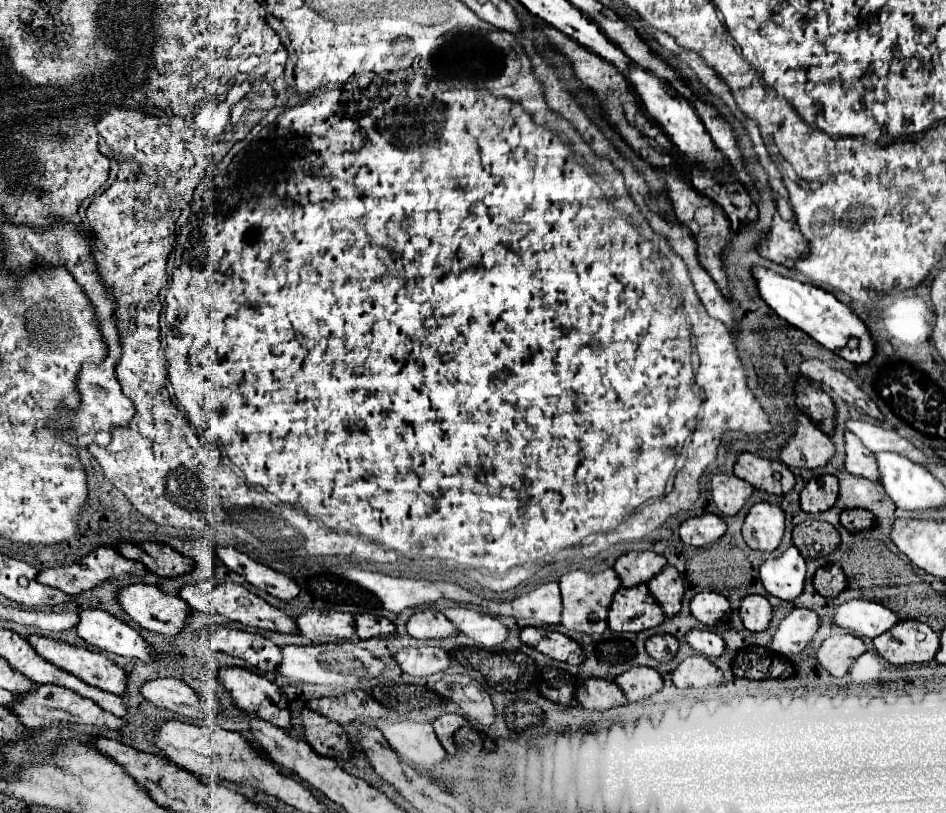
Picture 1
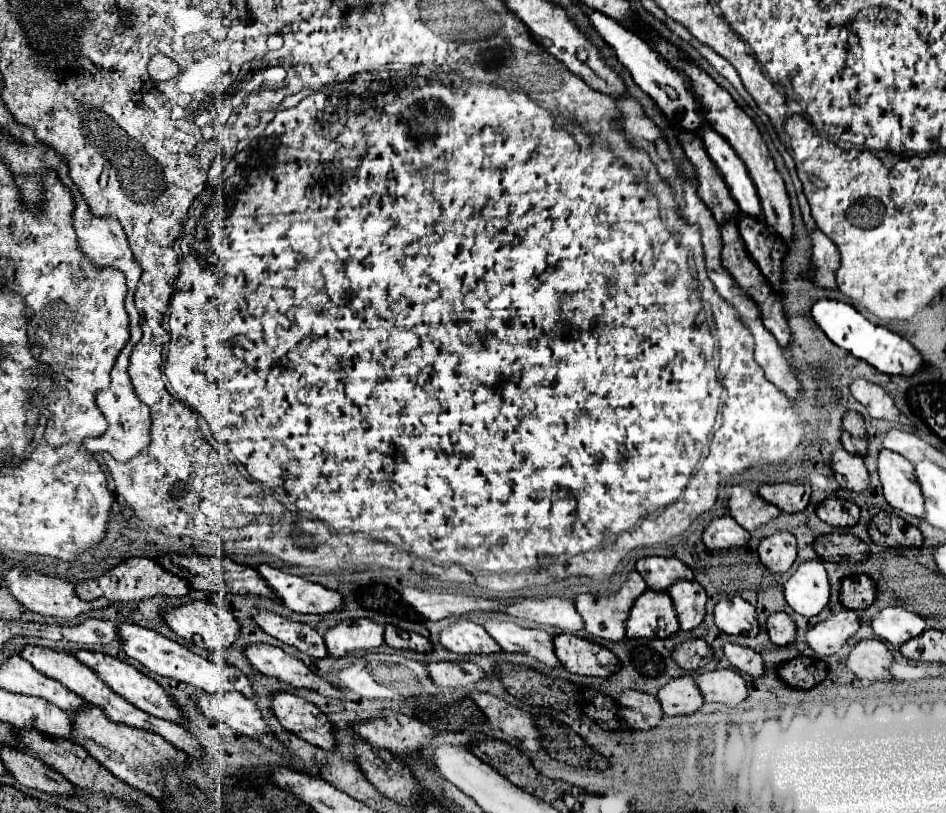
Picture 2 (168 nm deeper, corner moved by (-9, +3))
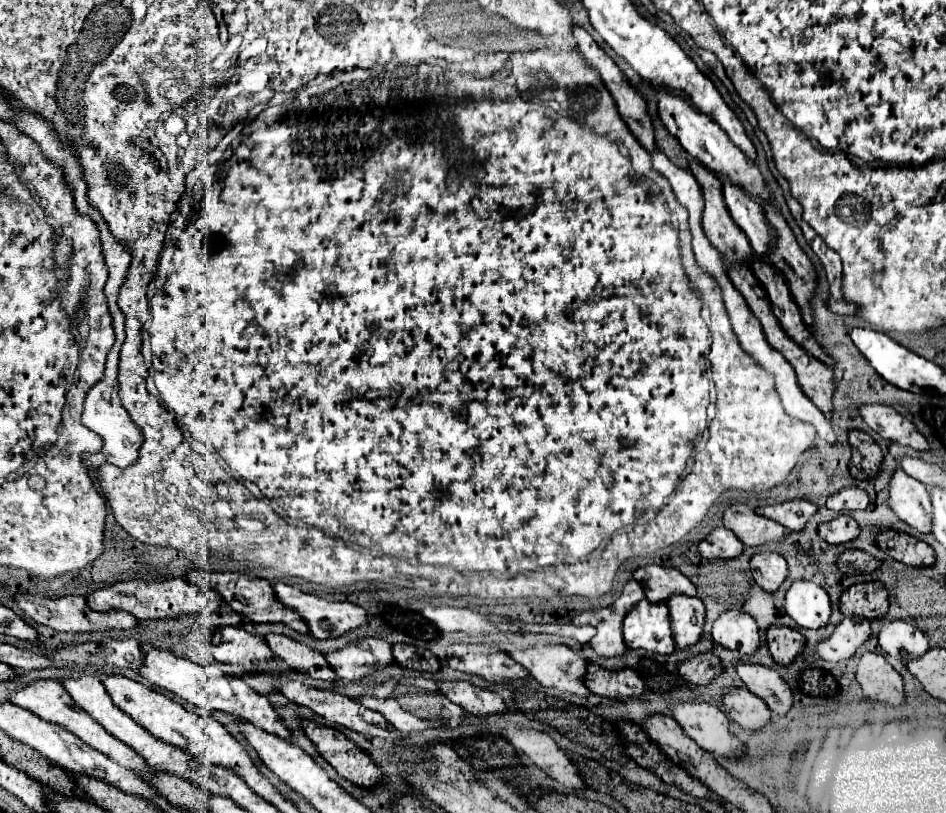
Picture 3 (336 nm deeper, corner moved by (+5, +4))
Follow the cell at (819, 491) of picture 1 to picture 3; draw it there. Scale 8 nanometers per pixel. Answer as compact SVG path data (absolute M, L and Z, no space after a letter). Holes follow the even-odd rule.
M844 513L818 527L818 535L828 543L846 543L846 541L852 541L858 533L860 533L858 523Z

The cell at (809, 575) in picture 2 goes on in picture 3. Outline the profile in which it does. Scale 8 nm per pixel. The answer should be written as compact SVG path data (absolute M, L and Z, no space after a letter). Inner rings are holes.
M798 579L786 589L786 615L798 625L818 629L830 619L830 599L826 591L810 579Z

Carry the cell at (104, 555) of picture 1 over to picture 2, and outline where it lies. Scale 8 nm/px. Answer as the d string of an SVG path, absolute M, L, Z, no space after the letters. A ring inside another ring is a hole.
M130 558L124 564L108 570L104 576L76 584L76 592L82 600L90 602L96 598L108 598L110 602L140 602L154 596L186 596L190 590L188 582L164 570L158 562L148 558Z

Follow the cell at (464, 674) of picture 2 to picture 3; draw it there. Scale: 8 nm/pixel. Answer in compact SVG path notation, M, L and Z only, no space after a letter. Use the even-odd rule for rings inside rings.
M438 681L442 695L446 695L452 703L460 705L462 709L474 715L490 715L490 713L504 713L504 701L498 693L476 687L470 681Z

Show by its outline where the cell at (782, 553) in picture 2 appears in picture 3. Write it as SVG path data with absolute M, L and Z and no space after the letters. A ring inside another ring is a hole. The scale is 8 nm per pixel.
M762 551L762 553L752 555L750 571L754 575L754 581L764 591L776 591L788 573L788 565L780 553Z

